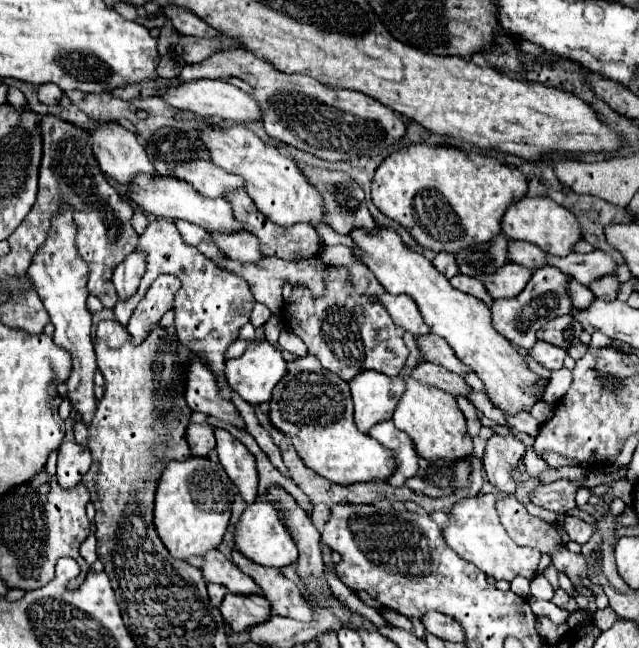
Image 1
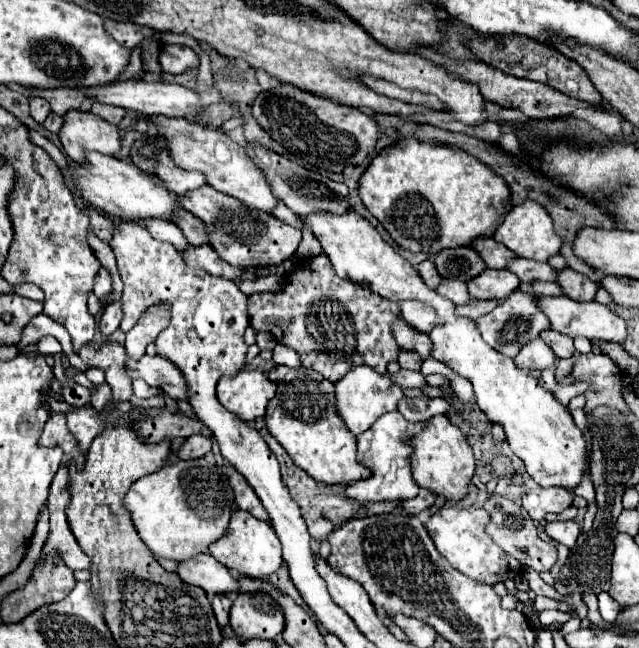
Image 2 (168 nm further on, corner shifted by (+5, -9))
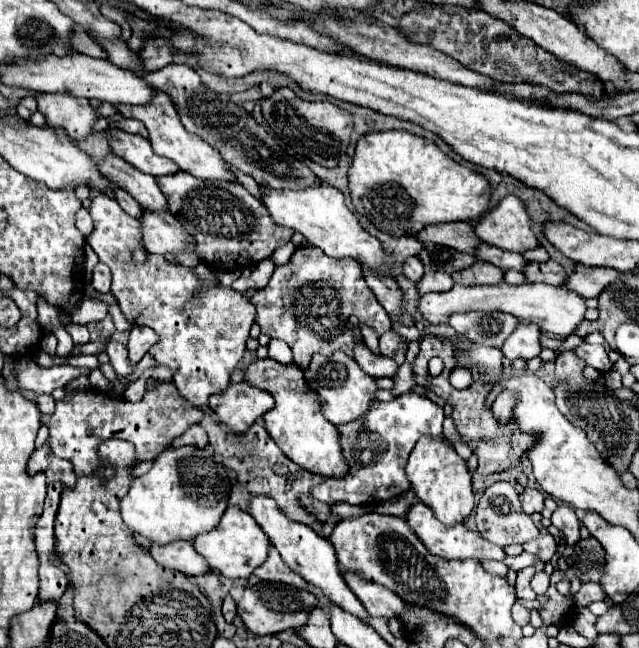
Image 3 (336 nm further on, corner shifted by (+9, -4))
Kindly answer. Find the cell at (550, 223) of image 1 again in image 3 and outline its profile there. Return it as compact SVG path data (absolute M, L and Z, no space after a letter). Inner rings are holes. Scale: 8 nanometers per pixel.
M509 195L499 201L497 207L487 211L475 225L475 235L493 247L503 251L523 253L535 249L537 237L531 231L529 215L521 205L521 199Z

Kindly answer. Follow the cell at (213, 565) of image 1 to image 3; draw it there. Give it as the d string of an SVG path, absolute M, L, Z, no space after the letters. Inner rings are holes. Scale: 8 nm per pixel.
M173 541L173 543L167 543L167 545L151 543L149 553L163 567L181 571L187 577L201 575L201 573L209 571L209 565L205 563L205 559L201 559L201 555L197 555L191 541Z

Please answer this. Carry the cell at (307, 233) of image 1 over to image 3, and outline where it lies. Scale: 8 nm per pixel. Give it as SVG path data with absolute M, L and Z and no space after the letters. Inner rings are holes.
M177 171L159 177L157 185L167 197L169 211L193 237L199 259L215 269L229 271L253 267L293 237L289 229L277 227L269 219L265 205L239 183L203 181L185 171Z

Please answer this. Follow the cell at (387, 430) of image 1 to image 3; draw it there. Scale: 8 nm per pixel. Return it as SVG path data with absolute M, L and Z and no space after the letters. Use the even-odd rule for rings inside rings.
M403 393L401 397L385 403L373 401L361 419L337 427L341 435L341 451L349 463L349 473L341 479L325 479L321 485L311 489L311 495L327 505L341 501L349 505L365 505L387 501L409 491L409 481L405 477L407 457L421 437L441 435L443 419L443 407L417 393Z

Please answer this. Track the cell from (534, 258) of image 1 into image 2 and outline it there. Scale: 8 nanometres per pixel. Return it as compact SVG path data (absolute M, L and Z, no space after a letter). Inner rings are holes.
M489 238L489 240L477 240L477 244L473 246L477 248L477 252L481 252L481 258L485 260L487 268L507 268L507 264L511 260L515 260L517 256L501 242Z

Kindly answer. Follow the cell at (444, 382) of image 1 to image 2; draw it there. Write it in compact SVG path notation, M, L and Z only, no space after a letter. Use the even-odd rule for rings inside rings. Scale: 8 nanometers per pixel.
M403 368L395 376L391 376L391 380L401 388L419 388L419 390L423 390L423 388L429 386L421 372L411 372L411 370L403 370Z

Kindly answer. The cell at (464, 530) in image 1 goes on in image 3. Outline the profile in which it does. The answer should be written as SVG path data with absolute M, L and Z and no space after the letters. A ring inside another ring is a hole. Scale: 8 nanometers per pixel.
M415 501L415 505L409 507L409 513L405 515L405 521L409 523L411 531L421 539L421 543L427 547L427 551L437 555L437 557L445 557L445 559L475 559L475 561L483 561L483 559L503 561L505 559L505 553L503 553L501 547L497 547L495 543L485 541L479 533L469 531L463 523L459 523L455 527L445 527L439 519L435 519L435 515L429 511L429 507L425 507L421 501Z

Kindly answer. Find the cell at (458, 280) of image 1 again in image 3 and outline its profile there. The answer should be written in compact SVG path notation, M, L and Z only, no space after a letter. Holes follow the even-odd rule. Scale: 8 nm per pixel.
M426 267L425 275L423 275L421 281L415 283L417 287L417 293L422 296L426 293L443 293L443 291L449 291L453 287L453 279L449 273L444 271L433 271Z

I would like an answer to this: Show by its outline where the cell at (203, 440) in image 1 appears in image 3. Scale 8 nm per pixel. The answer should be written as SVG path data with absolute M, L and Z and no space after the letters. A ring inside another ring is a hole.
M193 425L193 427L189 427L181 437L177 437L171 445L173 445L173 447L183 447L183 445L205 447L205 445L207 445L207 433L205 433L199 425Z

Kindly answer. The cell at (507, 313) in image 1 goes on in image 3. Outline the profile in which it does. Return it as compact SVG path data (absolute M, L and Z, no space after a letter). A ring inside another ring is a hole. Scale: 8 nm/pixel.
M469 311L453 313L447 321L459 335L467 337L473 343L501 347L517 327L517 317L505 313L487 313L487 311Z

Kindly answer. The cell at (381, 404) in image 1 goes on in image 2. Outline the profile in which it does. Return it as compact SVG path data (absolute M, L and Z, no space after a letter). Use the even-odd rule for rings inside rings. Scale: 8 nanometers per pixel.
M365 366L347 372L345 378L341 378L341 382L335 384L335 396L337 396L337 412L345 420L351 434L355 436L361 436L379 416L397 410L399 400L405 398L403 390L387 374L381 376L373 372L373 368L365 368Z

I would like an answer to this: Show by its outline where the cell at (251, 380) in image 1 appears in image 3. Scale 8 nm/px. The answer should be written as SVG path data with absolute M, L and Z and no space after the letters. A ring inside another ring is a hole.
M241 381L229 385L217 395L211 395L209 407L217 415L219 423L227 425L231 433L245 435L261 415L273 409L273 397L267 391Z

